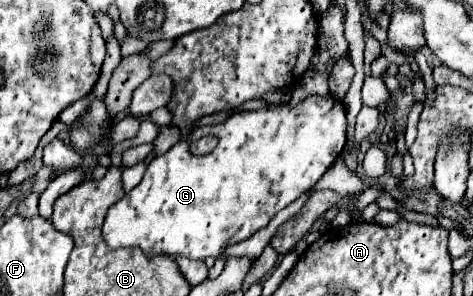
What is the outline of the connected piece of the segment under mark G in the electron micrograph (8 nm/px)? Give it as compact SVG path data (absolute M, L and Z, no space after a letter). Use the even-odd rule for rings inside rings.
M308 95L298 105L276 105L258 111L234 113L218 125L194 129L188 139L178 141L168 153L150 161L144 179L118 203L114 203L106 215L102 235L106 243L116 247L140 247L146 257L154 255L186 255L190 259L218 259L232 243L248 239L252 233L268 225L268 221L292 203L300 193L312 189L328 167L340 157L344 149L346 133L346 107L334 97ZM212 133L218 137L218 145L212 153L196 157L188 151L190 141L200 135Z

